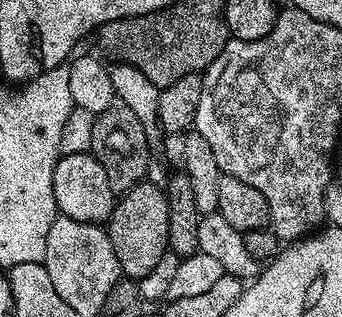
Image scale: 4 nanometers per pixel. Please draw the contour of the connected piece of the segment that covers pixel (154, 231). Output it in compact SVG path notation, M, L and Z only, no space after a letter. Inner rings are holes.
M153 180L141 181L127 193L121 194L114 202L114 210L108 222L110 242L116 251L118 268L126 279L137 279L148 275L156 267L160 255L168 252L169 243L168 219L169 205L165 192L154 186Z

